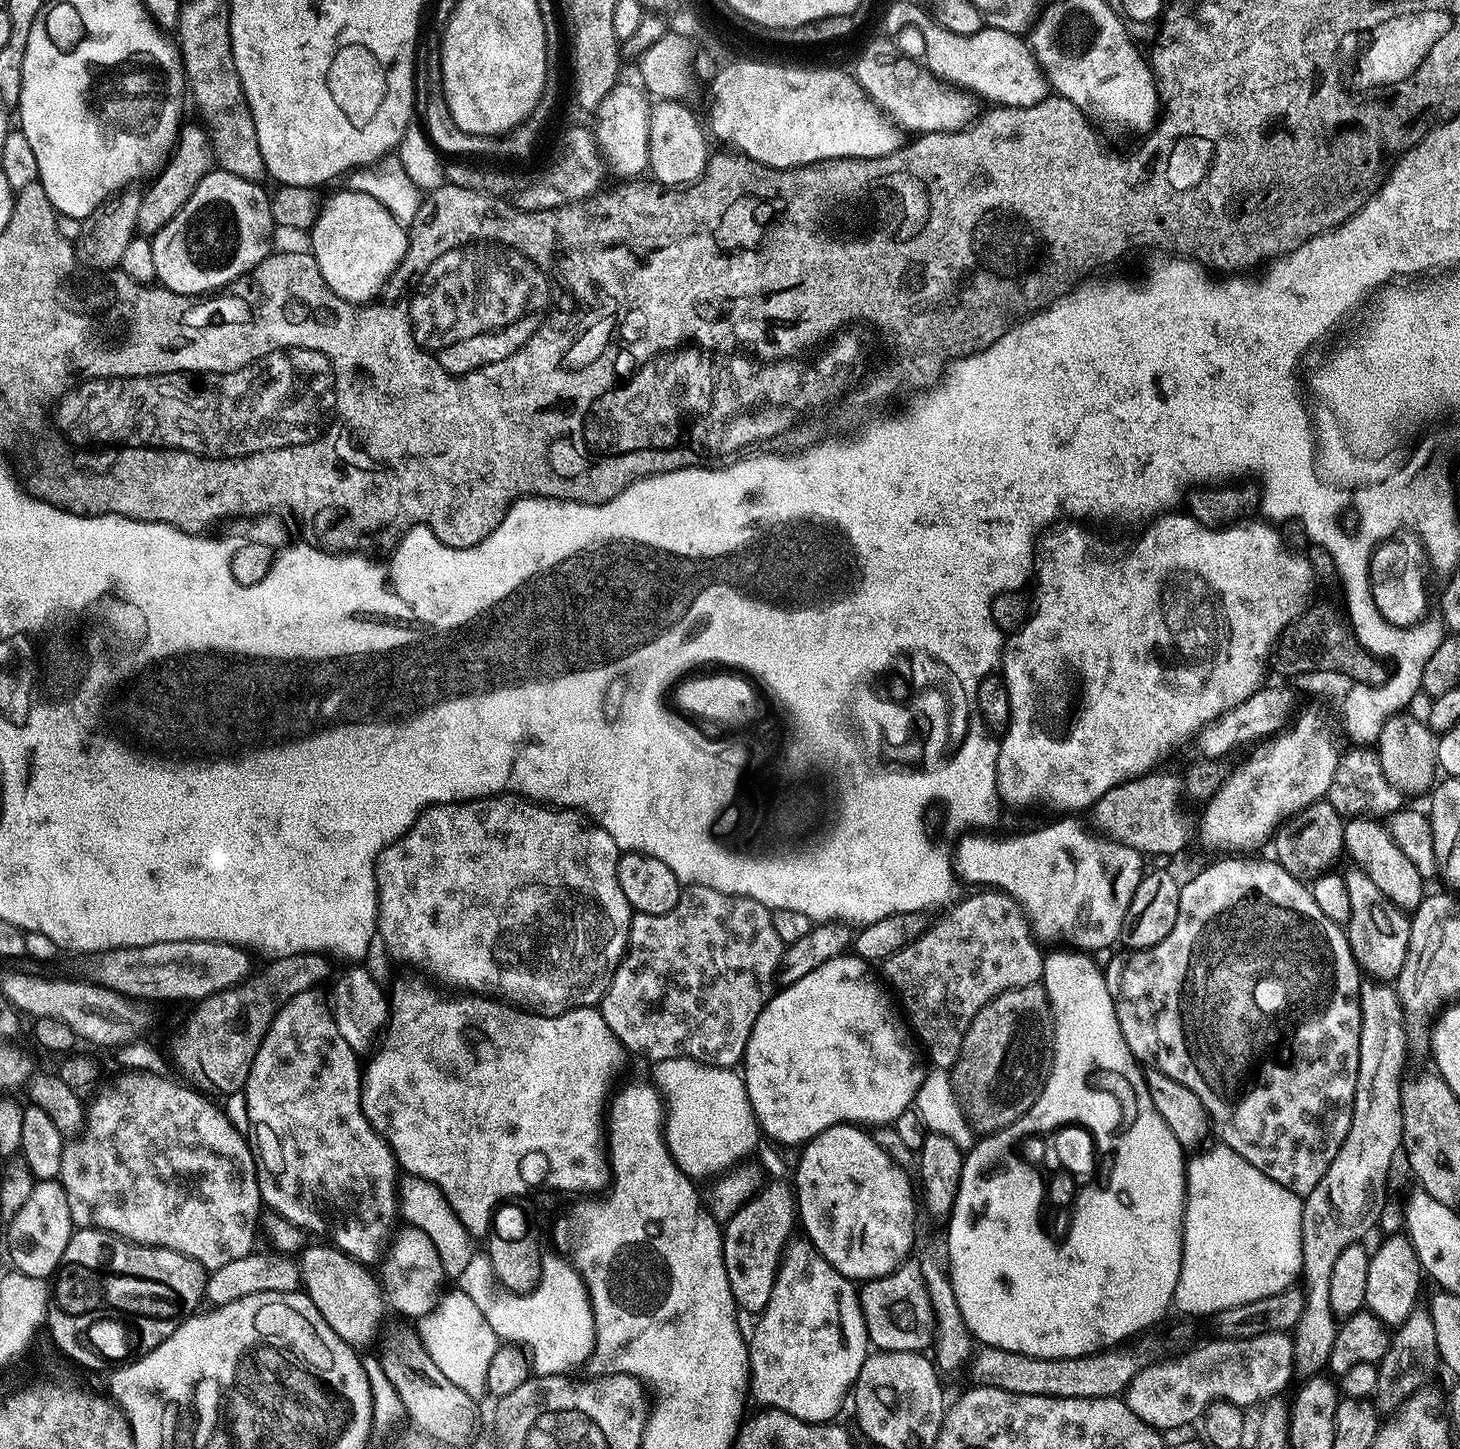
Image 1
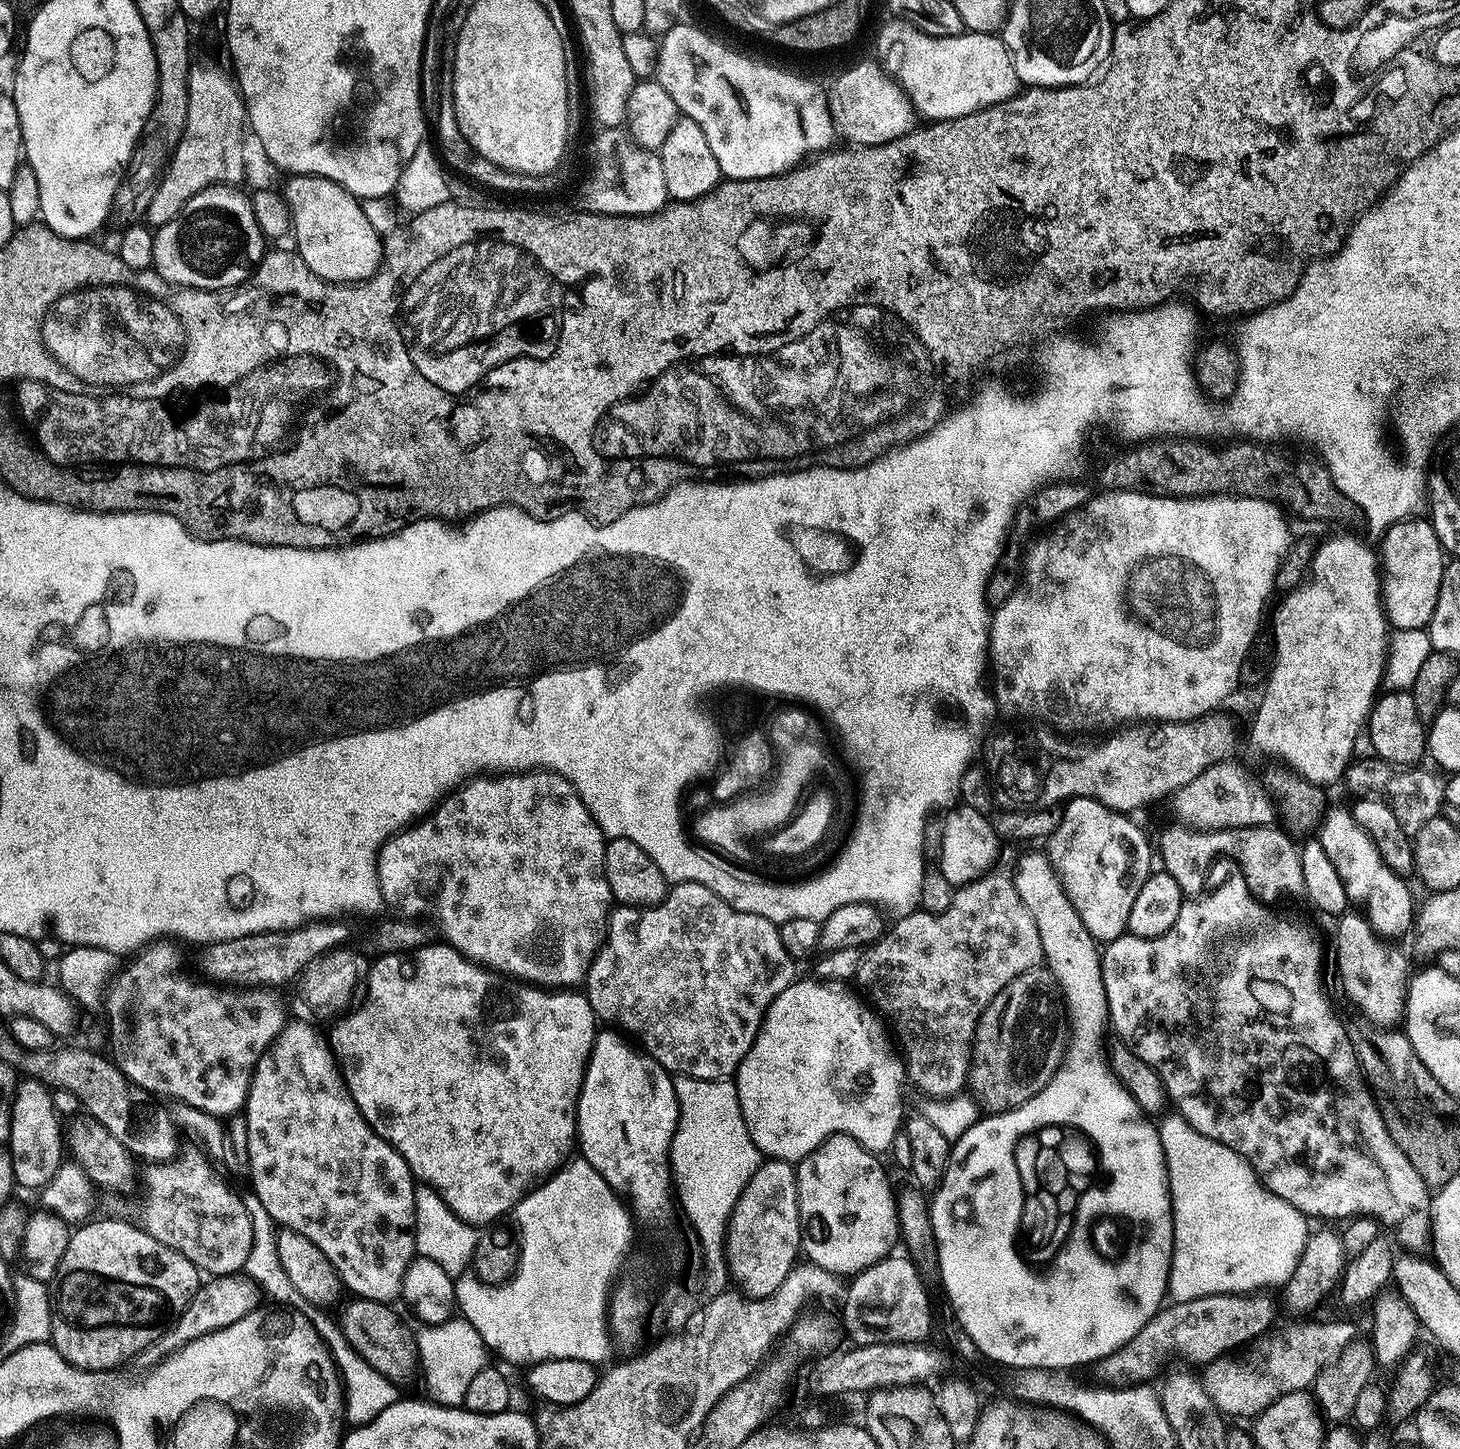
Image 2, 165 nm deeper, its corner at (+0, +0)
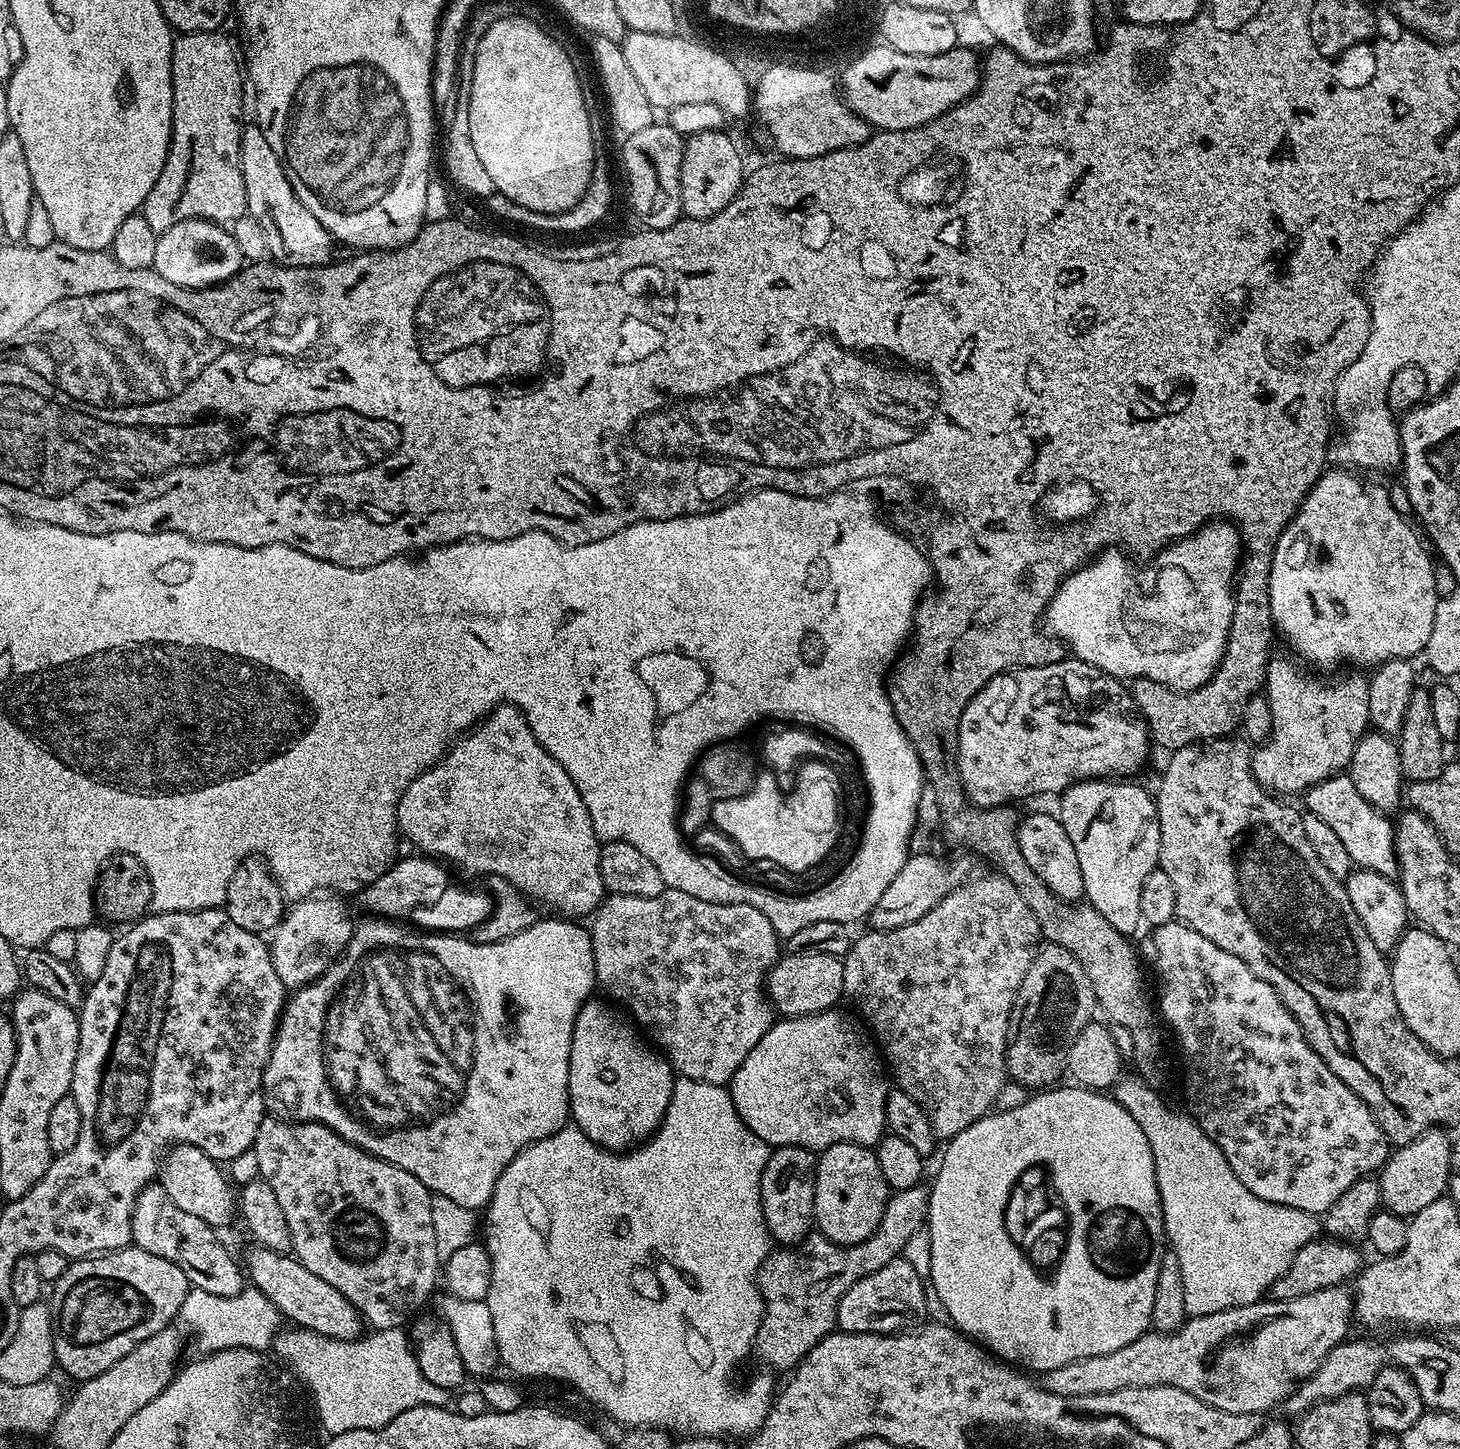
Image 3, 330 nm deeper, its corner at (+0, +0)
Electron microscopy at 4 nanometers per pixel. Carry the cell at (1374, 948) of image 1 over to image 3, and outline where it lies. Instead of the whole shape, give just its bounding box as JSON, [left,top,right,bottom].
[1303,774,1396,877]

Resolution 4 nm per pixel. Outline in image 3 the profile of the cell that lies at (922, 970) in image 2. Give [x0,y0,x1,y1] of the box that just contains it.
[843,874,1042,1142]

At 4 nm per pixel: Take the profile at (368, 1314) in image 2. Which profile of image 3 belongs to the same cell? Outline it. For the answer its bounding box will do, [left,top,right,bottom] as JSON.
[246,1246,366,1340]

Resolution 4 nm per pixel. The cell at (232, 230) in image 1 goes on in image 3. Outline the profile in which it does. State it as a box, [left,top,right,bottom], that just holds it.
[152,220,242,288]

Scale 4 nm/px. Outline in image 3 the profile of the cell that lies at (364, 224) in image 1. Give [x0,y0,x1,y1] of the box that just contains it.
[240,122,333,268]

